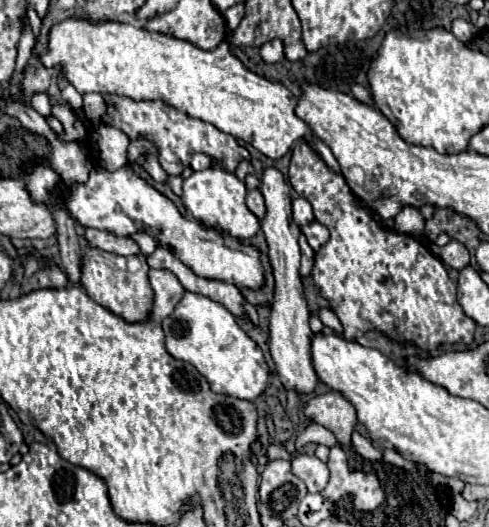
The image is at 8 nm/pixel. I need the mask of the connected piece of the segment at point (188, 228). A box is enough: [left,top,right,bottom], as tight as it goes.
[64,163,264,289]

